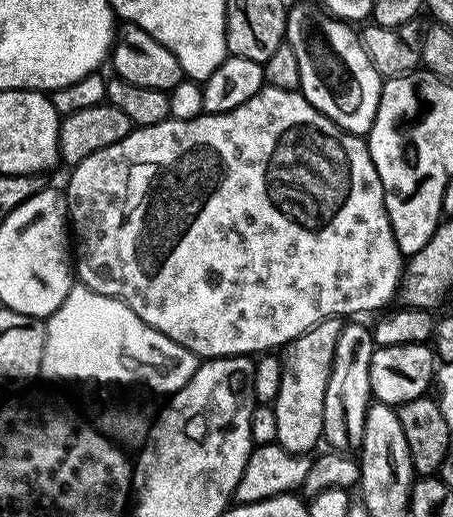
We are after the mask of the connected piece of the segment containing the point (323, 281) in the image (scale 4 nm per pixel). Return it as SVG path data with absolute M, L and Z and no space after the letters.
M264 87L259 90L253 99L241 103L241 107L233 107L233 111L228 113L203 113L193 119L177 121L168 119L157 123L156 125L140 125L132 128L131 134L121 143L113 143L113 147L105 147L85 159L81 159L79 165L70 170L71 178L67 181L65 188L65 213L69 218L69 229L75 232L75 245L73 241L73 265L77 270L77 277L82 284L88 285L93 291L97 291L106 297L117 297L124 301L128 307L149 327L161 331L169 339L173 339L181 347L185 347L196 357L200 359L210 359L213 357L245 357L248 355L262 355L268 351L278 350L280 347L286 347L291 342L296 341L306 329L311 329L319 321L327 317L344 315L343 313L371 313L382 310L387 300L394 298L399 292L399 279L403 276L403 267L405 264L404 254L399 252L395 236L389 223L389 215L385 211L383 202L383 188L381 179L377 175L377 167L373 167L373 159L367 150L367 142L362 136L353 133L344 133L338 125L335 125L321 111L314 109L305 98L302 92L294 89L272 89Z

